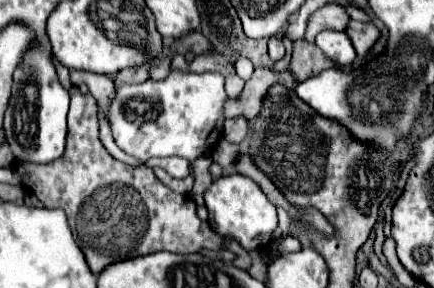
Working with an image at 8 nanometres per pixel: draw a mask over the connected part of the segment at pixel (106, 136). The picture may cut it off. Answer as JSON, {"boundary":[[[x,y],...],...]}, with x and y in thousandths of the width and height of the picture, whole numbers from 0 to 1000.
{"boundary":[[[226,382],[226,420],[230,434],[230,483],[247,524],[270,556],[276,556],[295,573],[318,580],[325,576],[327,566],[316,559],[311,549],[300,549],[290,531],[286,531],[276,514],[267,503],[263,483],[258,479],[258,458],[253,451],[253,438],[249,424],[242,417],[237,389]]]}

